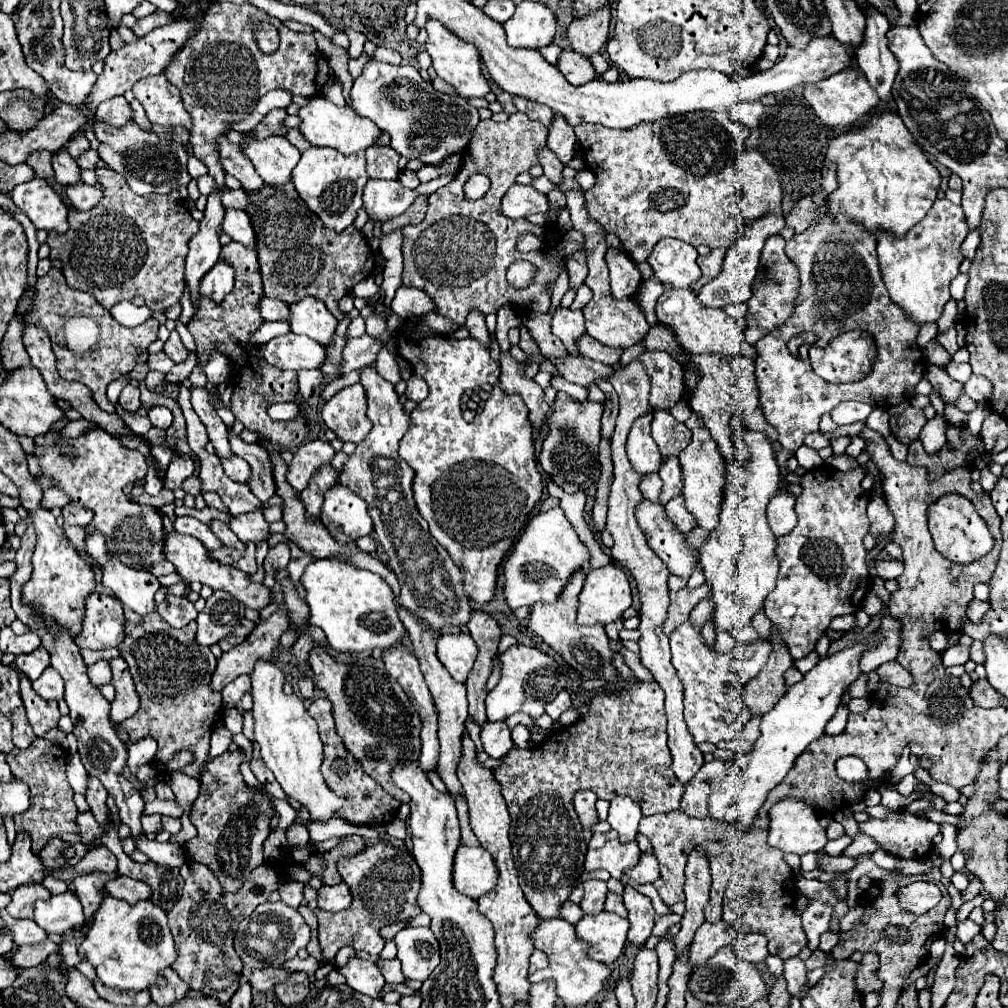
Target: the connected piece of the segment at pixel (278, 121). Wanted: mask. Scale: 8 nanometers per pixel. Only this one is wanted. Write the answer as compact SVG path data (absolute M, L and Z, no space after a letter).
M271 110L271 112L259 122L259 126L253 130L253 134L259 136L259 138L267 138L267 136L273 136L273 134L281 134L281 136L283 136L283 134L287 132L287 128L283 126L285 116L287 116L285 110Z

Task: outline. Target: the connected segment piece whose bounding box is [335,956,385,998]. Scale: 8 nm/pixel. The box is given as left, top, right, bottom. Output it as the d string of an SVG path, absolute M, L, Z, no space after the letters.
M351 958L345 966L337 968L335 970L339 974L343 974L347 978L347 984L361 992L361 994L367 994L371 998L377 998L377 994L381 992L385 980L383 980L383 974L381 970L377 968L375 962L367 962L367 960L361 960L361 958Z

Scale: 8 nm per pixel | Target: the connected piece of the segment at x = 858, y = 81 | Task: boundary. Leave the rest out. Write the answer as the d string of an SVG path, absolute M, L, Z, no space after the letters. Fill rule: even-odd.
M859 66L845 68L815 84L805 84L803 96L809 102L809 106L815 110L815 114L823 120L823 124L827 124L831 128L851 126L855 120L859 120L861 116L865 116L879 104L877 92L871 88L871 84L867 84L867 78L863 76L863 72L859 72ZM833 78L835 78L835 82L833 82Z

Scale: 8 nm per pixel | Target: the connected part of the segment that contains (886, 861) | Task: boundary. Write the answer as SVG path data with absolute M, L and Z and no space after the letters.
M879 848L877 852L873 852L873 860L875 860L881 868L885 868L885 870L893 870L895 864L897 864L897 858L891 856L891 854L887 854L887 852L883 852L881 848Z

